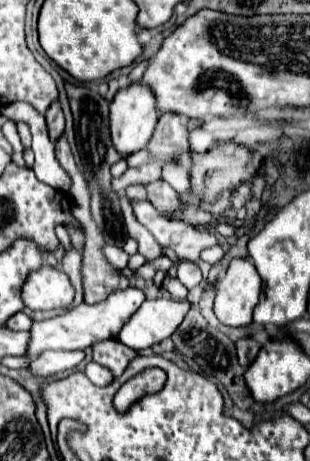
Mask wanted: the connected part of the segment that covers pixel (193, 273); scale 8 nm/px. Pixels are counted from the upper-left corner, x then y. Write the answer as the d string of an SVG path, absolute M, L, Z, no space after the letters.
M180 263L178 265L178 279L184 287L192 289L194 285L198 285L202 281L202 273L200 267L196 263Z

